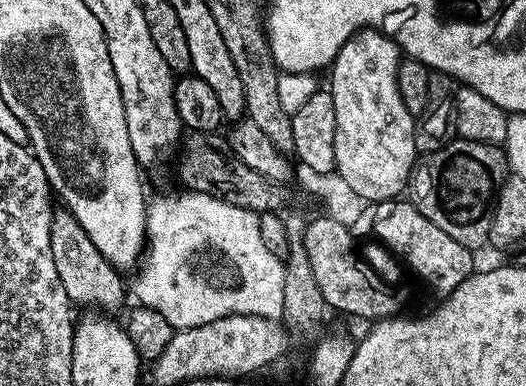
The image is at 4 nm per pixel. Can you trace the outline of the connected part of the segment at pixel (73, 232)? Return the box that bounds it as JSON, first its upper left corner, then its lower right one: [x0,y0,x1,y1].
[51,206,127,314]

